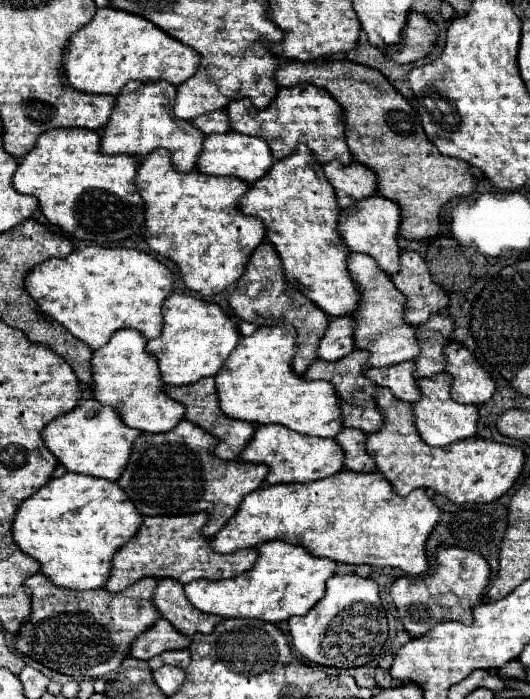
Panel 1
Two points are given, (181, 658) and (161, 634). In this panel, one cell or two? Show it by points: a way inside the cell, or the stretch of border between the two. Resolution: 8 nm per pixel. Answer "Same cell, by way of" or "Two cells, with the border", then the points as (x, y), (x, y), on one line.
Two cells, with the border (147, 660), (150, 660), (152, 657), (156, 657), (156, 655), (160, 655), (160, 653), (165, 653), (166, 651), (189, 649)

